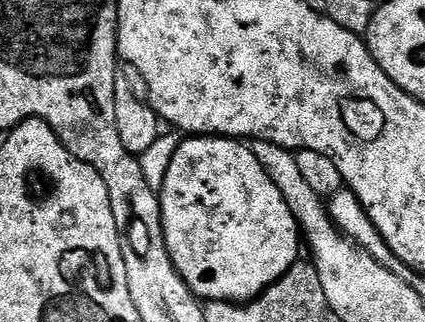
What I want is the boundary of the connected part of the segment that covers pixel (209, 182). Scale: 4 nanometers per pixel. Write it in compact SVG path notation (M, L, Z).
M187 136L170 161L163 190L158 193L163 213L163 235L169 256L185 284L204 303L246 304L300 261L301 231L289 205L270 180L252 147L234 138Z

